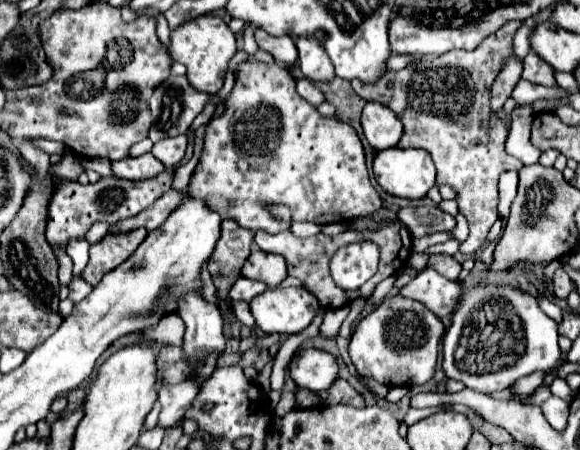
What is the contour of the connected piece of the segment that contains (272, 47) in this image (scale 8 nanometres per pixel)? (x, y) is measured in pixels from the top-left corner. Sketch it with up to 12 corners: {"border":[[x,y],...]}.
{"border":[[258,29],[256,43],[278,63],[290,67],[298,61],[290,37],[274,37]]}

